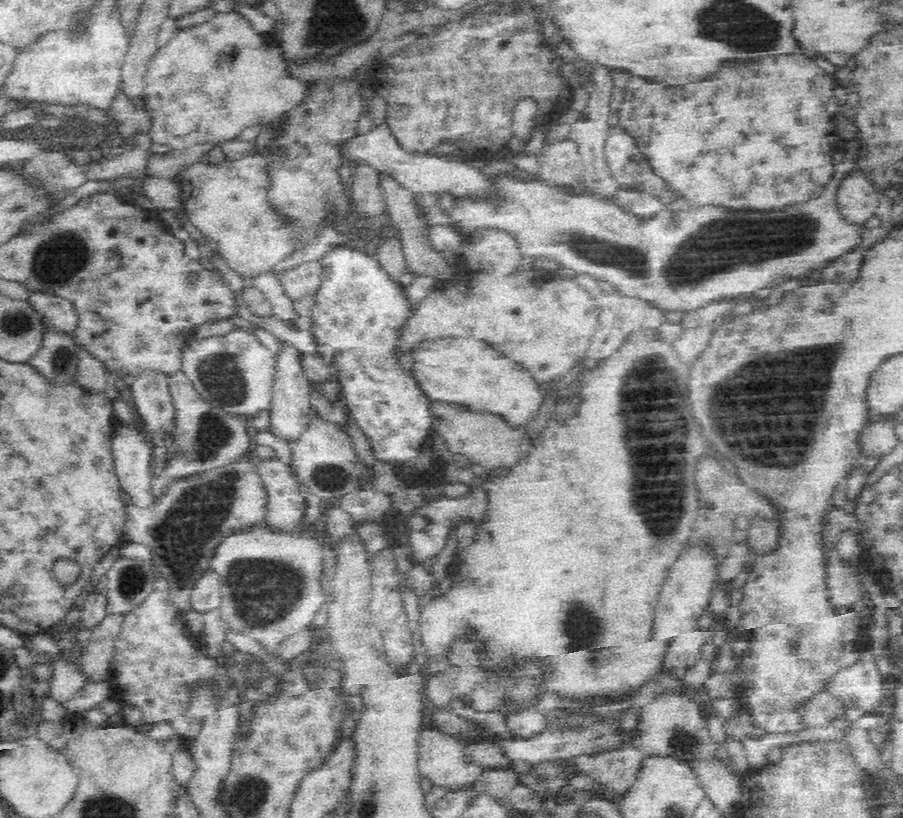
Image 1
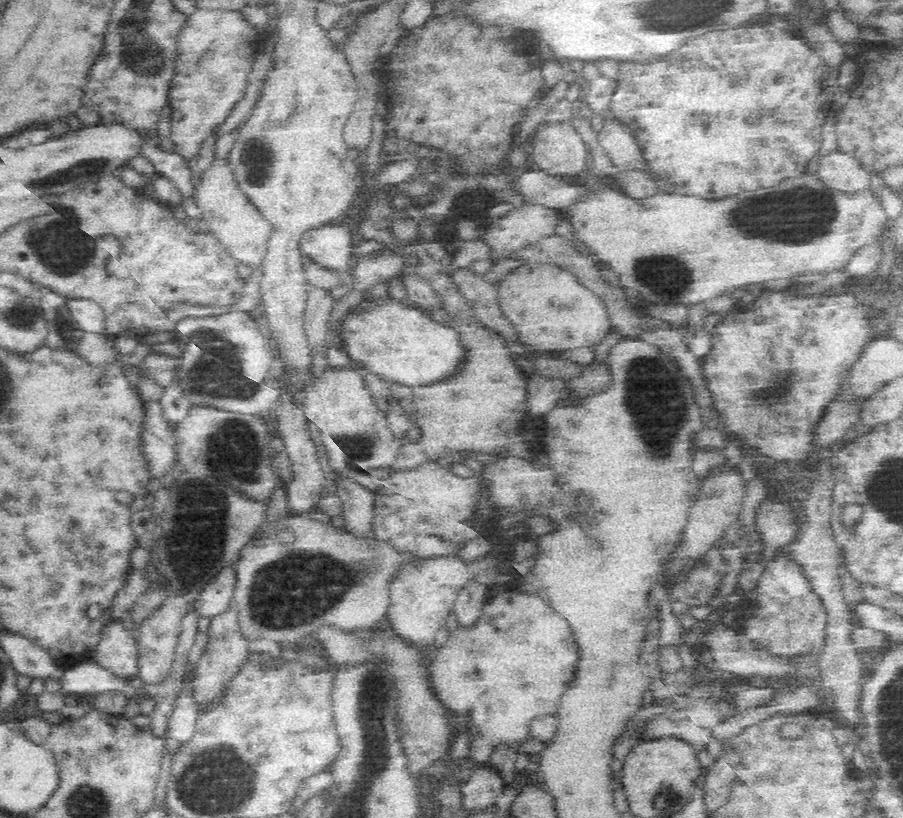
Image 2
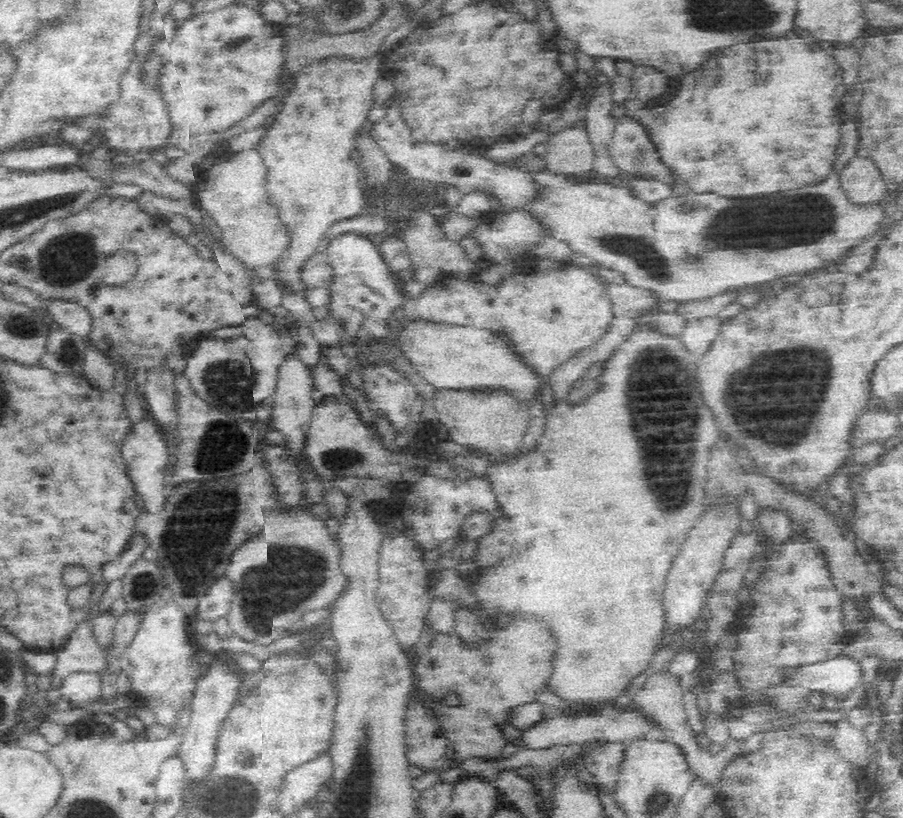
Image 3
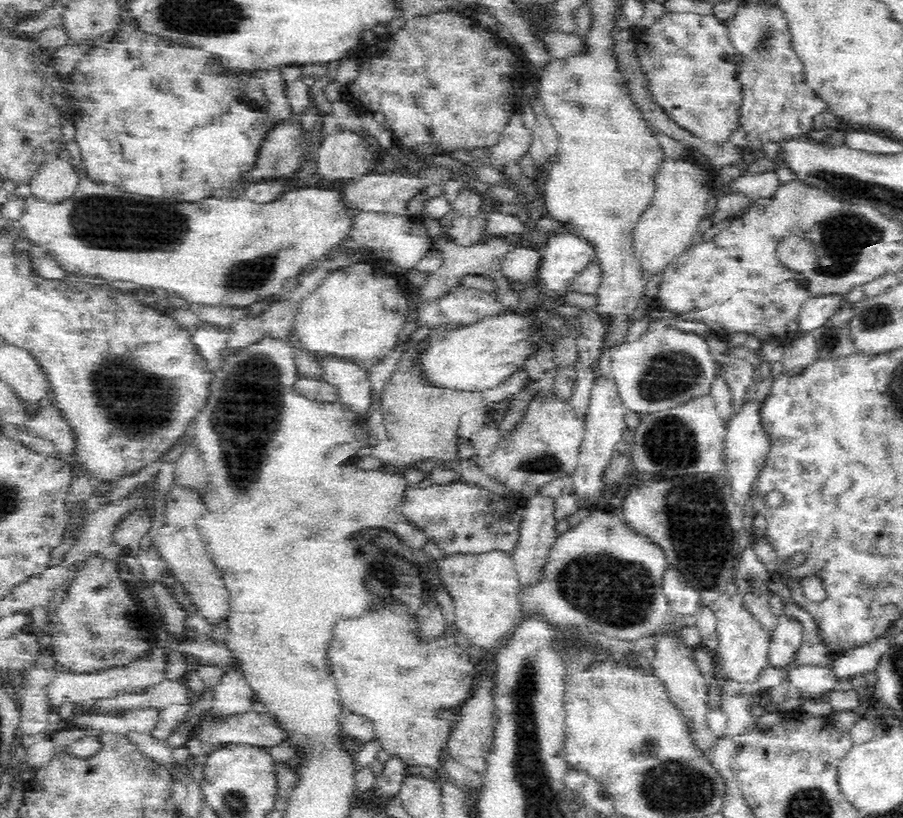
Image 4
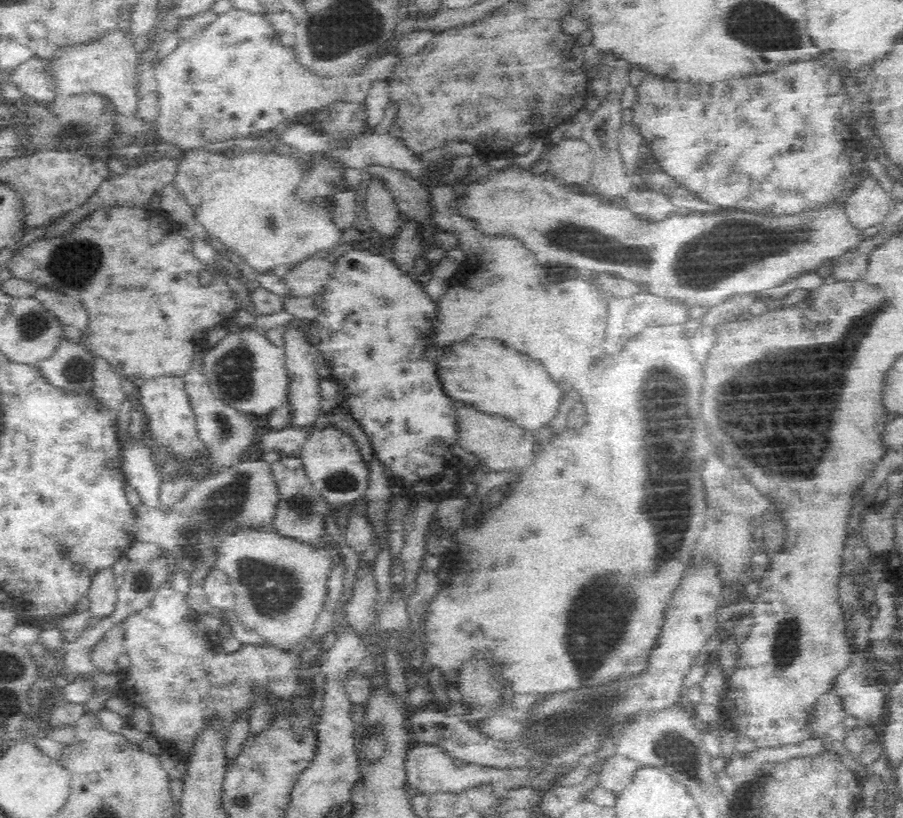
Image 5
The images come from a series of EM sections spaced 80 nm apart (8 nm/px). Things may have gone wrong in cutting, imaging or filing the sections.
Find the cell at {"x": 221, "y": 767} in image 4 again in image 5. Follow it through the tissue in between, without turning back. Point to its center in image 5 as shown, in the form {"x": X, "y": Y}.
{"x": 652, "y": 812}

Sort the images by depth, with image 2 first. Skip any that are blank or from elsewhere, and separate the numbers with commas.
2, 4, 3, 1, 5

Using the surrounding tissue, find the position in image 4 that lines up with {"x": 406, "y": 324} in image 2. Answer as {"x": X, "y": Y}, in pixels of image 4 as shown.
{"x": 498, "y": 327}

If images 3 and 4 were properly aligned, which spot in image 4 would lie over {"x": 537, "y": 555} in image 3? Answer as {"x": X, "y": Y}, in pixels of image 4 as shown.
{"x": 354, "y": 568}

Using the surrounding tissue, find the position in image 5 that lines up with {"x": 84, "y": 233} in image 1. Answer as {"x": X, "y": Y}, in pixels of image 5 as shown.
{"x": 95, "y": 231}

